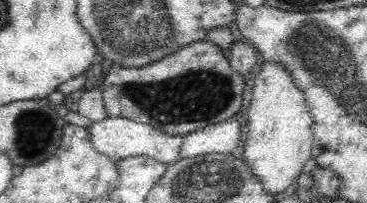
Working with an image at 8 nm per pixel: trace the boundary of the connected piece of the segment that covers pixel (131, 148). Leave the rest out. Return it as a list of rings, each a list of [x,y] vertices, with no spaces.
[[[107,118],[105,121],[93,122],[87,127],[93,146],[98,152],[115,161],[130,157],[145,156],[166,166],[180,159],[181,146],[186,136],[171,136],[147,124],[128,120],[127,118]]]

